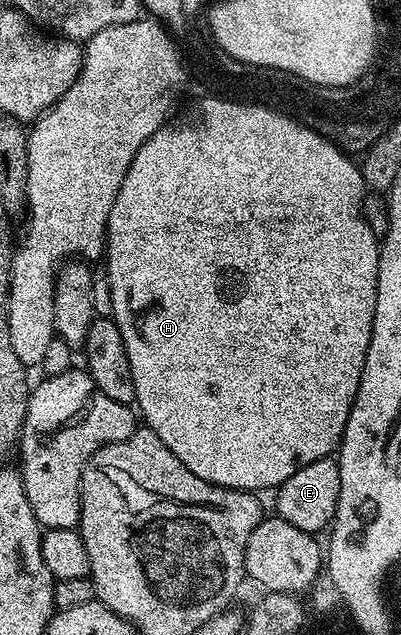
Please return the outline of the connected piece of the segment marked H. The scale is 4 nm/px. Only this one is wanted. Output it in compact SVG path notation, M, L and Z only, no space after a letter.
M202 103L202 111L193 111L193 112L192 112L192 114L190 114L190 115L186 115L186 119L182 119L182 127L175 127L175 126L174 126L174 124L172 124L172 122L171 122L171 121L170 121L170 122L167 122L167 124L166 124L166 126L164 126L164 127L162 127L162 128L161 128L161 129L160 129L160 130L159 130L159 131L157 131L157 132L156 132L156 133L155 133L155 135L153 135L153 136L152 136L152 137L148 137L148 141L144 141L144 145L143 145L143 146L142 146L142 148L141 148L141 149L140 149L140 153L136 153L136 157L135 157L135 158L134 158L134 160L133 160L133 161L132 161L132 165L131 165L131 166L130 166L130 168L129 168L129 169L128 169L128 173L127 173L127 174L126 174L126 176L125 176L125 177L124 177L124 181L123 181L123 182L122 182L122 184L121 184L121 185L120 185L120 189L119 189L119 190L118 190L118 196L117 196L117 197L116 197L116 201L115 201L115 202L114 202L114 204L113 204L113 205L112 205L112 209L111 209L111 210L110 210L110 216L109 216L109 217L108 217L108 225L107 225L107 226L106 226L106 250L105 250L105 252L104 252L104 260L105 260L105 259L106 259L106 279L107 279L107 281L108 281L108 282L110 282L110 307L111 307L111 309L112 309L112 310L114 310L114 312L112 312L112 318L113 318L113 321L114 321L114 323L115 323L115 325L116 325L116 326L118 326L118 328L119 328L119 329L120 329L120 337L124 337L124 349L125 349L125 350L126 350L126 352L127 352L127 353L128 353L128 365L129 365L129 366L130 366L130 368L131 368L131 369L132 369L132 381L133 381L133 382L134 382L134 403L135 403L135 404L136 404L136 407L137 407L137 410L138 410L138 411L139 411L139 412L140 412L140 415L141 415L141 411L140 411L140 410L142 410L142 415L143 415L143 417L144 417L144 418L146 418L146 419L143 419L143 420L144 420L144 423L145 423L145 426L147 426L147 427L149 427L149 428L150 428L150 430L152 430L152 431L154 431L154 432L155 432L155 433L156 433L156 437L160 437L160 441L164 441L164 445L168 445L168 449L172 449L172 453L176 453L176 457L180 457L180 461L184 461L184 465L188 465L188 469L189 469L189 470L190 470L190 471L191 471L191 472L192 472L192 473L196 473L196 477L200 477L200 478L201 478L201 479L203 479L203 480L204 480L204 481L208 481L208 482L209 482L209 483L211 483L211 484L212 484L212 485L220 485L220 486L221 486L221 487L227 487L227 488L228 488L228 489L236 489L236 490L237 490L237 491L252 491L252 492L255 492L255 493L263 493L263 492L262 492L262 491L266 491L266 490L268 490L268 489L269 489L269 487L270 487L270 490L271 490L271 489L276 489L276 488L278 488L278 487L279 487L279 485L281 485L281 483L283 483L283 482L284 482L284 481L288 481L288 477L292 477L292 473L296 473L296 469L304 469L304 465L312 465L312 461L320 461L320 460L321 460L321 459L324 459L324 458L327 458L327 457L330 457L330 456L333 456L333 455L334 455L334 454L335 454L335 452L337 452L337 450L338 450L338 448L339 448L339 446L340 446L340 444L341 444L341 442L342 442L342 434L343 434L343 433L344 433L344 429L345 429L345 428L346 428L346 422L347 422L347 421L348 421L348 417L349 417L349 416L350 416L350 410L351 410L351 409L352 409L352 405L353 405L353 404L354 404L354 398L355 398L355 397L356 397L356 393L357 393L357 392L358 392L358 390L359 390L359 389L360 389L360 377L361 377L361 376L362 376L362 374L363 374L363 373L364 373L364 365L365 365L365 364L366 364L366 358L367 358L367 357L368 357L368 349L369 349L369 348L370 348L370 342L371 342L371 341L372 341L372 325L373 325L373 324L374 324L374 314L375 314L375 313L376 313L376 293L377 293L377 292L378 292L378 252L379 252L379 250L380 250L380 241L379 241L379 240L378 240L378 238L376 238L376 237L375 237L375 236L374 236L374 234L373 234L373 233L372 233L372 229L371 229L371 228L370 228L370 226L369 226L369 225L368 225L368 221L367 221L367 220L366 220L366 218L365 218L365 217L364 217L364 213L363 213L363 212L362 212L362 201L363 201L363 198L364 198L364 184L363 184L363 179L362 179L362 174L361 174L361 172L360 172L360 171L359 171L359 164L358 164L358 163L357 163L357 162L355 162L355 160L354 160L354 159L353 159L353 158L351 158L351 156L348 156L348 155L345 155L345 154L344 154L344 153L340 153L340 152L339 152L339 151L330 151L330 147L326 147L326 143L322 143L322 139L314 139L314 135L310 135L310 131L302 131L302 127L294 127L294 123L286 123L286 119L278 119L278 115L269 115L269 113L268 113L268 112L266 112L266 111L254 111L254 107L230 107L230 103Z

